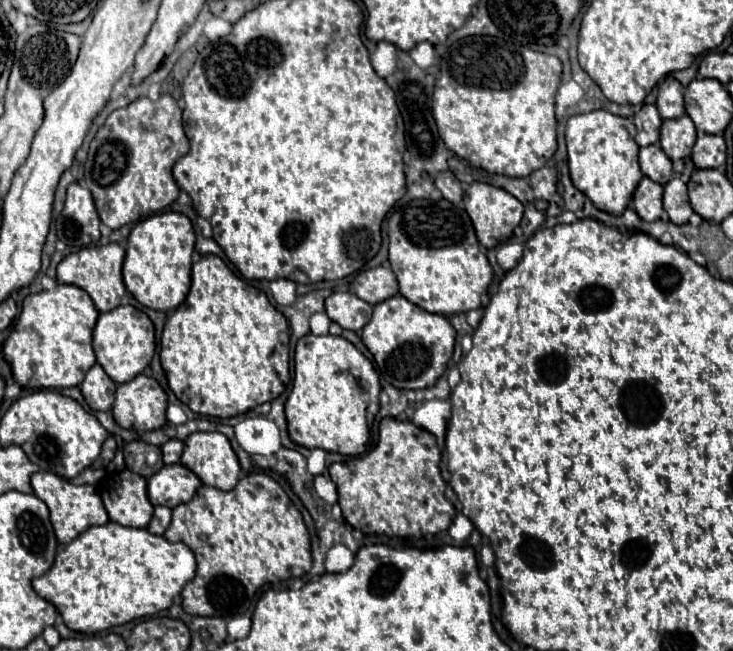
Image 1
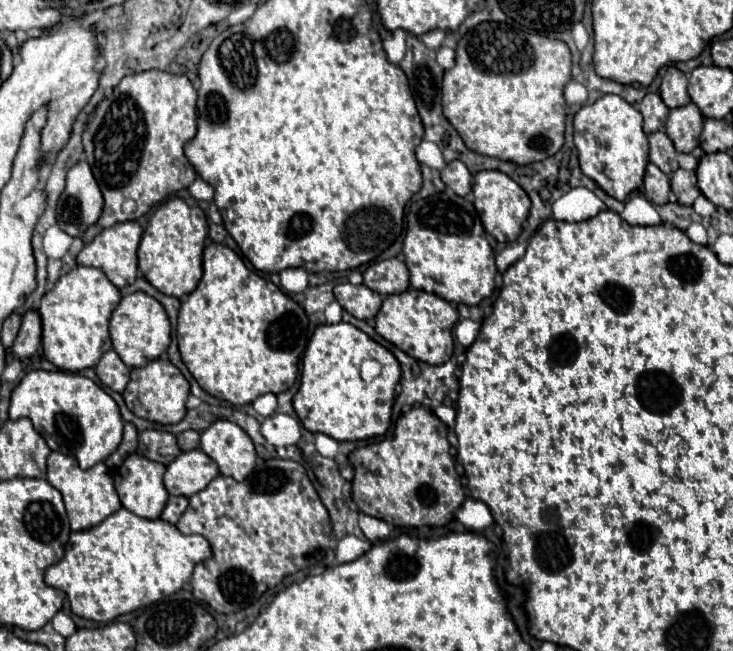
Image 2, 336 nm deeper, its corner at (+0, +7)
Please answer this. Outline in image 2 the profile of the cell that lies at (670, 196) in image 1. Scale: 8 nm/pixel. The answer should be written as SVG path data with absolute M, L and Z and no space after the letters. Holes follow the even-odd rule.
M678 168L676 172L672 172L670 184L672 184L672 192L678 198L678 204L682 204L682 206L692 206L692 202L700 196L700 188L696 184L694 172Z

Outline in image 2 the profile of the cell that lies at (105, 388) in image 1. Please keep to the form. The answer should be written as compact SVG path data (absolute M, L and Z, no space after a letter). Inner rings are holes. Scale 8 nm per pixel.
M114 350L106 352L94 370L100 382L114 392L122 392L130 380L130 370L124 366L124 362L118 358Z

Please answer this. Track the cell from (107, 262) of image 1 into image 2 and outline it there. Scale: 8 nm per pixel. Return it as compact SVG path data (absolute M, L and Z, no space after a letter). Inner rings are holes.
M122 222L116 226L110 226L106 230L102 230L92 242L88 242L80 254L76 256L76 264L78 266L92 266L98 268L106 274L106 278L116 286L116 288L124 288L128 284L132 284L138 276L138 262L136 262L136 250L142 238L142 228L138 226L138 222Z

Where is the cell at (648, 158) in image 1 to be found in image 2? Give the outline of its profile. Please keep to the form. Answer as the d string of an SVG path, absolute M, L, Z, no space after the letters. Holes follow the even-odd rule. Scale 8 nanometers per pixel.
M652 132L648 136L648 142L650 142L650 162L656 164L664 174L672 174L676 168L678 168L678 152L672 144L672 140L662 132Z

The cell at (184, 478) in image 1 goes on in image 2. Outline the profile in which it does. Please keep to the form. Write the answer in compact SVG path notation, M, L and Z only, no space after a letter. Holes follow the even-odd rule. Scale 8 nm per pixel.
M190 450L190 452L182 452L176 460L172 460L166 466L164 486L168 494L188 498L204 490L210 484L210 480L214 480L218 474L220 472L214 460L210 460L200 450Z

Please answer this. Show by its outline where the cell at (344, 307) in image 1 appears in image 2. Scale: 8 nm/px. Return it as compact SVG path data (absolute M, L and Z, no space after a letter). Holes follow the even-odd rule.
M350 282L338 284L334 286L334 296L346 312L350 312L354 318L360 318L360 320L374 318L382 304L382 296L364 284L360 286L352 286Z

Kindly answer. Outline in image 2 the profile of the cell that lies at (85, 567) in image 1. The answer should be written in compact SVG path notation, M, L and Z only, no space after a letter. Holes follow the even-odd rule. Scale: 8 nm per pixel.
M126 508L110 514L90 530L72 532L64 558L44 572L44 582L66 592L72 612L94 622L112 622L120 614L144 608L178 592L198 562L212 558L204 536L184 536L164 520L146 520Z

